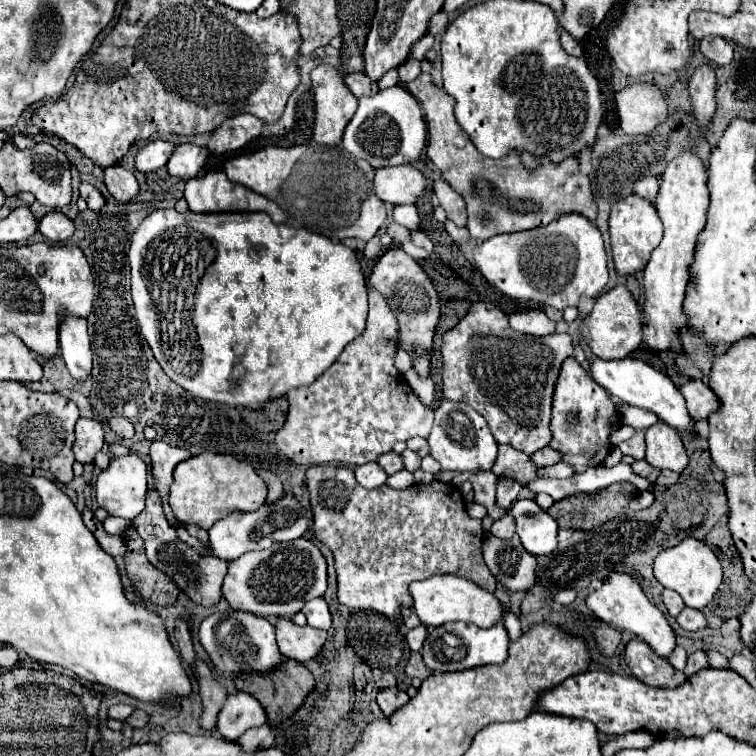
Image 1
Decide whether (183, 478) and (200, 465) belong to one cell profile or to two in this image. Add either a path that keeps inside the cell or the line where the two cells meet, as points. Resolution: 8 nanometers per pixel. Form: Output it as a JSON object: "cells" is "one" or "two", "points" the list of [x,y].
{"cells":"one","points":[[192,477]]}

